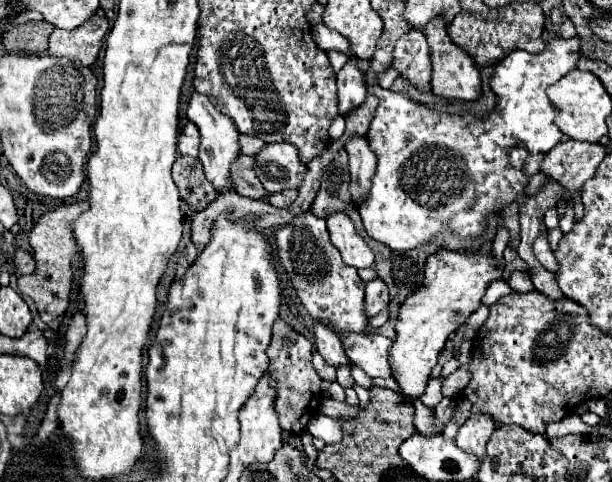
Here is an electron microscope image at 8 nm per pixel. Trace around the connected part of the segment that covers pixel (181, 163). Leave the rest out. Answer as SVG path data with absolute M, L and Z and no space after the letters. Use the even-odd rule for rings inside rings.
M180 155L172 167L172 177L180 187L180 197L194 213L204 211L218 197L216 187L204 177L204 169L194 157Z

